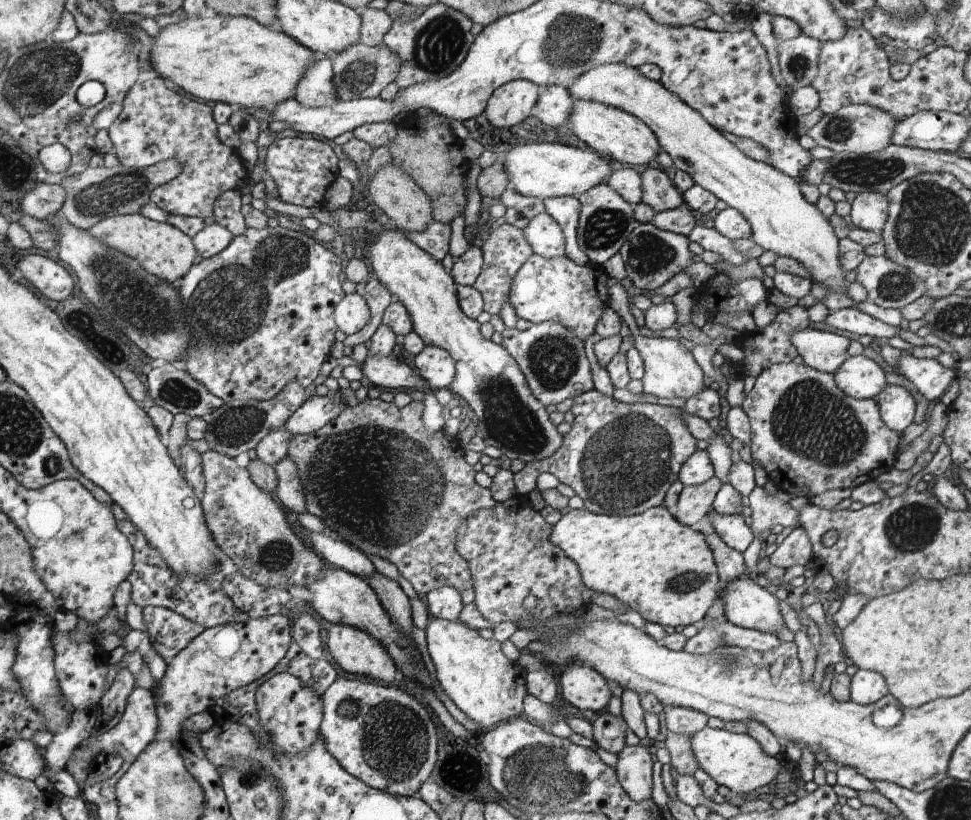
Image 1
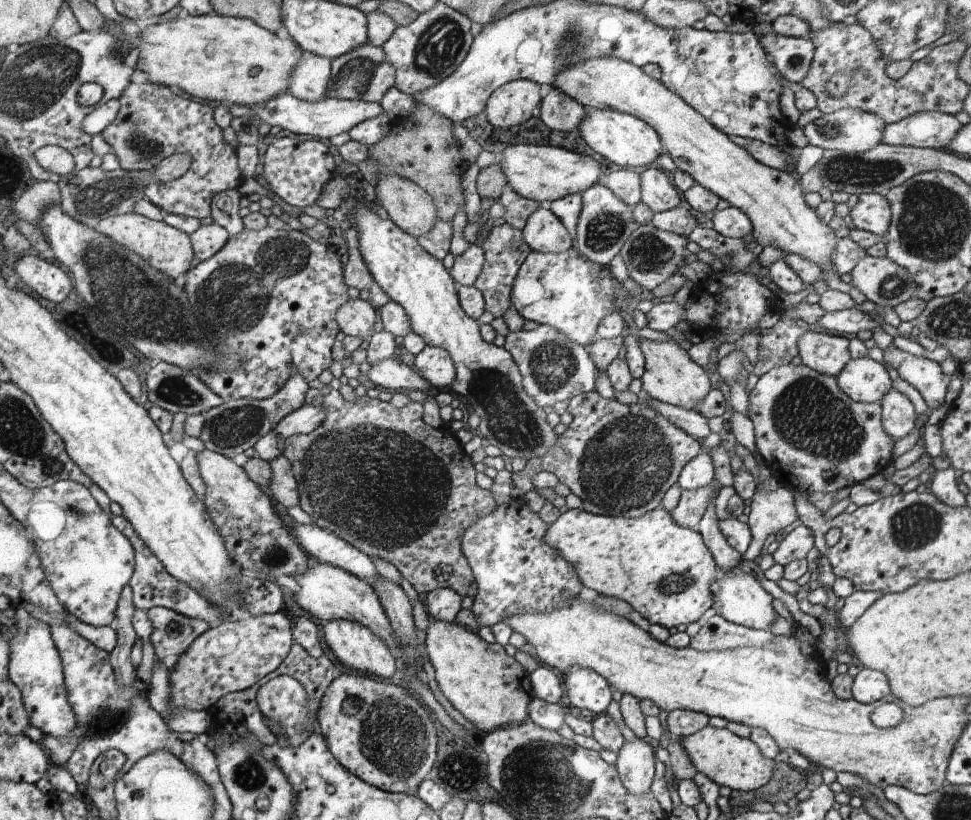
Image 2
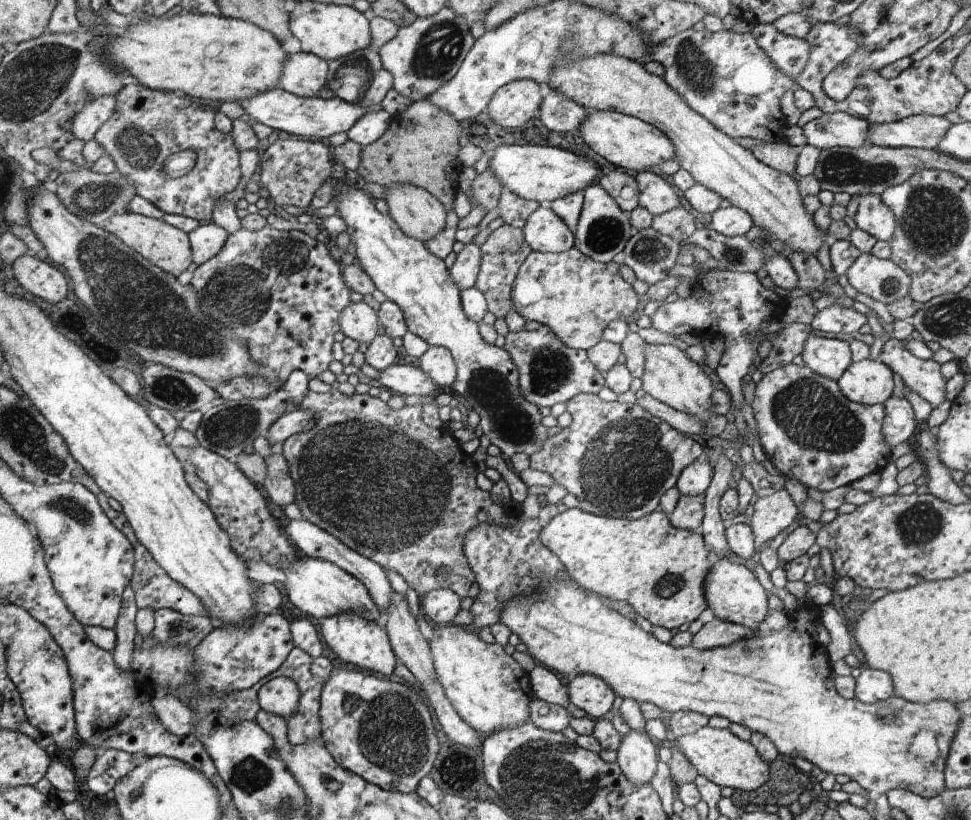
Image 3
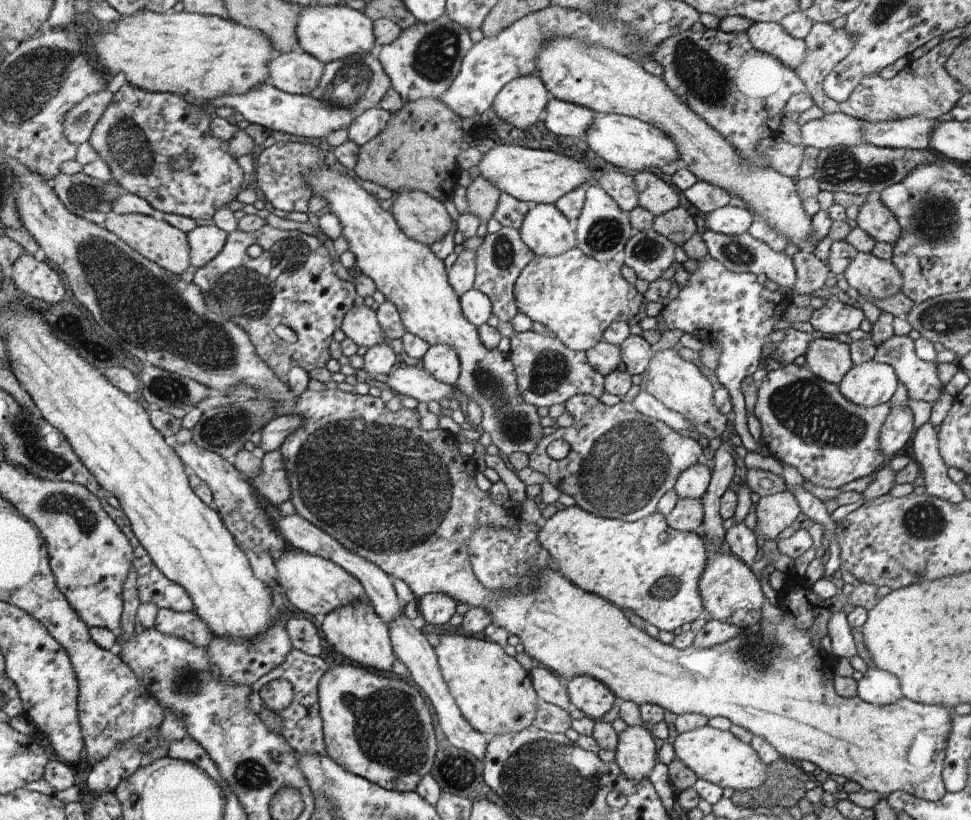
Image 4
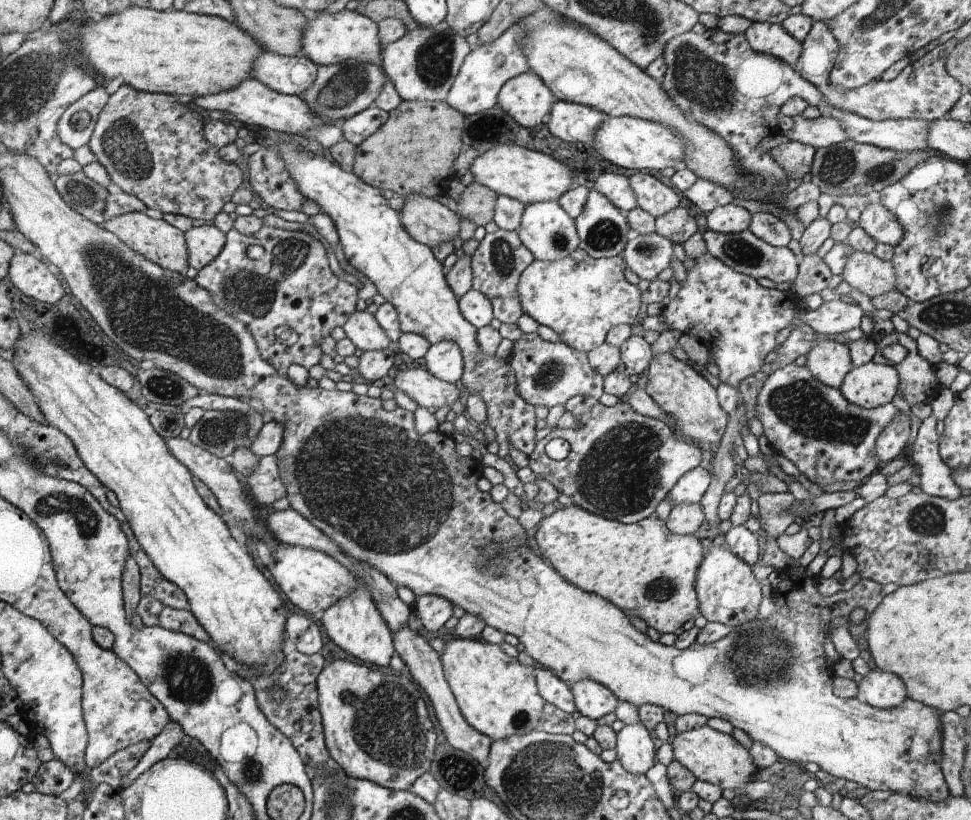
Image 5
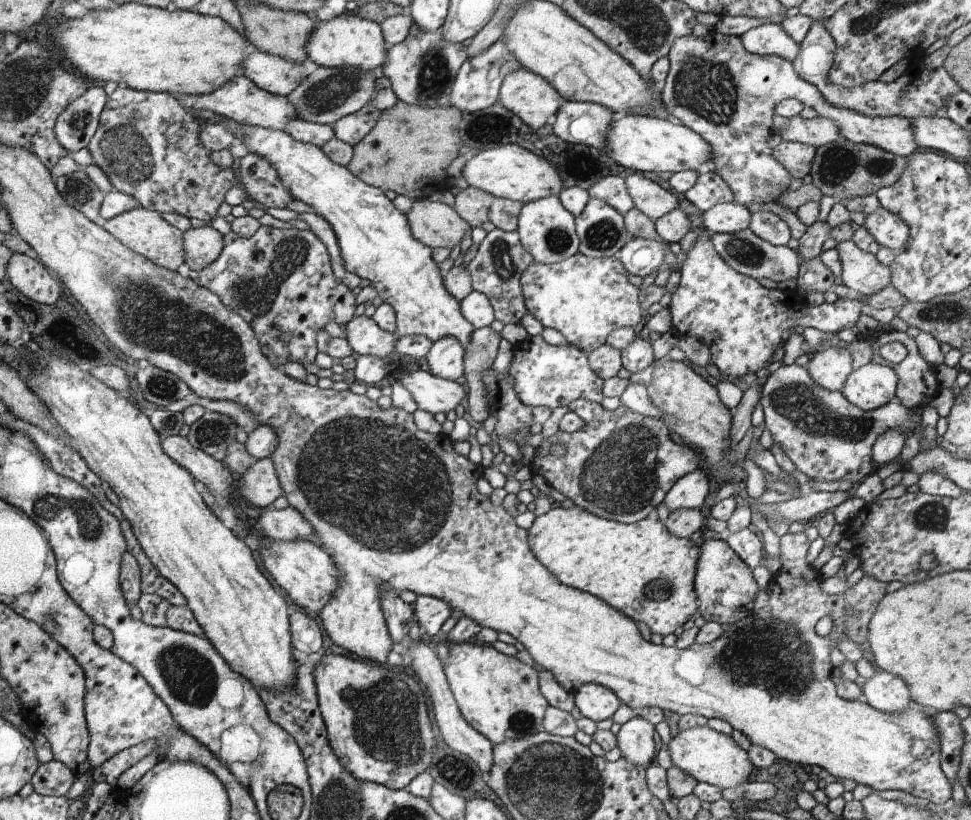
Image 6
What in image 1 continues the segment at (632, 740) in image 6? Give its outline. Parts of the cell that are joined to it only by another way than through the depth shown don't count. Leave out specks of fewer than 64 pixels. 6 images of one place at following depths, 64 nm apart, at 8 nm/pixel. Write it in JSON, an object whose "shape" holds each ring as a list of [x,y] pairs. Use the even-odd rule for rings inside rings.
{"shape":[[[626,745],[616,763],[618,780],[635,801],[644,802],[653,795],[654,750],[641,745]]]}

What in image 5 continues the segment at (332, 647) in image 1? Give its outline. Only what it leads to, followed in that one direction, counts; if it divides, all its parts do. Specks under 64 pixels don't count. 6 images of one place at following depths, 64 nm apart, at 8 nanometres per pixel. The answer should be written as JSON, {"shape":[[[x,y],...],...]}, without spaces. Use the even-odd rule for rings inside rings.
{"shape":[[[357,578],[358,586],[352,590],[346,598],[340,602],[332,604],[322,616],[322,626],[326,634],[336,646],[340,646],[348,655],[366,662],[366,664],[376,664],[380,668],[390,667],[390,658],[394,654],[393,633],[388,622],[378,612],[377,604],[368,586]]]}

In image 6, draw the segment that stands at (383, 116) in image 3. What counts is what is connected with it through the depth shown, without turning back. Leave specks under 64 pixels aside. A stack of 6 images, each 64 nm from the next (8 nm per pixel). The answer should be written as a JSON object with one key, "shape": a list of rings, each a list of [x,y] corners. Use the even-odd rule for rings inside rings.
{"shape":[[[370,101],[362,110],[349,114],[333,124],[334,137],[354,146],[368,136],[368,132],[376,126],[380,114],[382,114],[381,110]]]}

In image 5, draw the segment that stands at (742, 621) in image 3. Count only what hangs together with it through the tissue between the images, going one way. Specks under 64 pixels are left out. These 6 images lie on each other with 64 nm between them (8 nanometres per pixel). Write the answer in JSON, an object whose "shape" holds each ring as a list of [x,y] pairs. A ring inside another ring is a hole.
{"shape":[[[717,538],[713,546],[706,551],[706,558],[698,568],[697,592],[701,600],[702,616],[708,621],[716,621],[732,627],[756,620],[756,610],[762,600],[762,588],[756,582],[750,565],[746,564],[737,553],[721,546],[721,539]]]}

